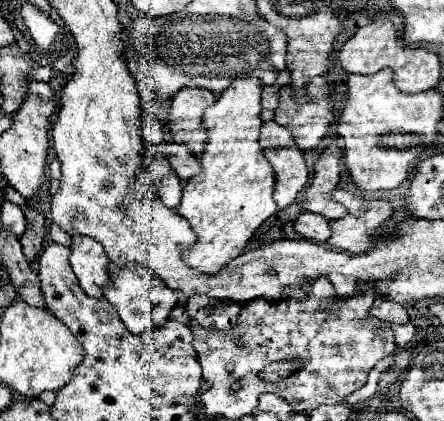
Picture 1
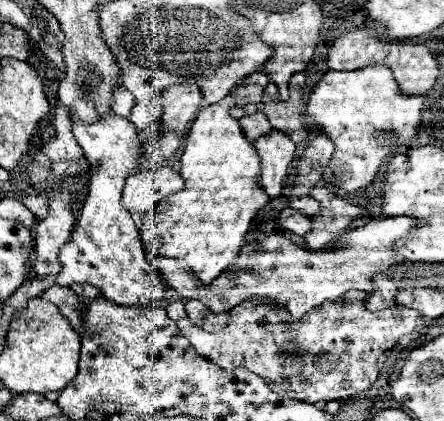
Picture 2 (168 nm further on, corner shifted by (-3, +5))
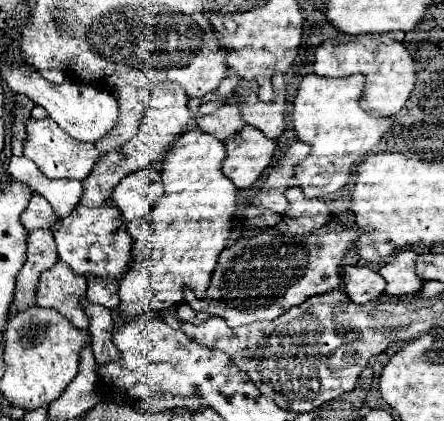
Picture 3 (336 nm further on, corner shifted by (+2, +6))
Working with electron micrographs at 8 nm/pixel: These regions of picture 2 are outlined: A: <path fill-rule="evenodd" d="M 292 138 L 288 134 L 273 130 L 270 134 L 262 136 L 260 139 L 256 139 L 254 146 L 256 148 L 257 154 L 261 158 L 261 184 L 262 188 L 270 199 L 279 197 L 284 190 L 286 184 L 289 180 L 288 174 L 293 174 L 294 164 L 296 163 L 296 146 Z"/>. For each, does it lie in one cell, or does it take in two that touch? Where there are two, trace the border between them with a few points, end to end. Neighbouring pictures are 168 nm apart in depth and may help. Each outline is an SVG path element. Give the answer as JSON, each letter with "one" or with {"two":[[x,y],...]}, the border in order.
{"A":"one"}

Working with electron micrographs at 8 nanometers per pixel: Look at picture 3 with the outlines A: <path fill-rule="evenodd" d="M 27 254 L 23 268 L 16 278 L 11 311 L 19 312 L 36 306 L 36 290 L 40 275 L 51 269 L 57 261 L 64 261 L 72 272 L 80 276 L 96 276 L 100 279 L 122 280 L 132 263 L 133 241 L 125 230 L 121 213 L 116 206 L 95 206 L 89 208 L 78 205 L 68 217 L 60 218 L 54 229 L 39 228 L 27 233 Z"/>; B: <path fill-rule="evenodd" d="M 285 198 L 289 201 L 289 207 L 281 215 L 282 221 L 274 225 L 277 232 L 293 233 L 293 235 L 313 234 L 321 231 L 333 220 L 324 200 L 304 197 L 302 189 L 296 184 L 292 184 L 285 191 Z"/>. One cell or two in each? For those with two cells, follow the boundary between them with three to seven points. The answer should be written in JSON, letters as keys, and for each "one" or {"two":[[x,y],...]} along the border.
{"A":{"two":[[54,229],[53,239],[59,259]]},"B":"one"}

